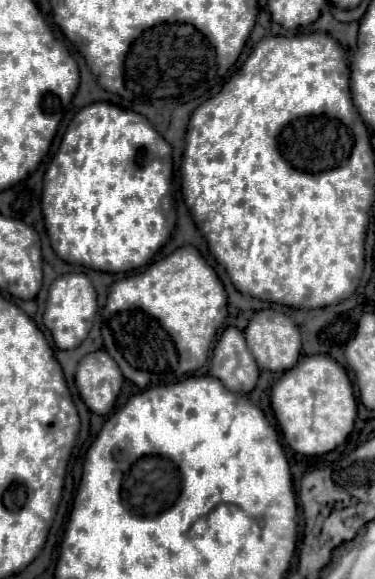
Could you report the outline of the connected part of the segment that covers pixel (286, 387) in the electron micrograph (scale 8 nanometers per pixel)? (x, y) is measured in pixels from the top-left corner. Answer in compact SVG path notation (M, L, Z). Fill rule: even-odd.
M327 355L301 357L271 389L271 407L287 445L301 455L323 455L341 445L353 431L357 403L347 371Z

